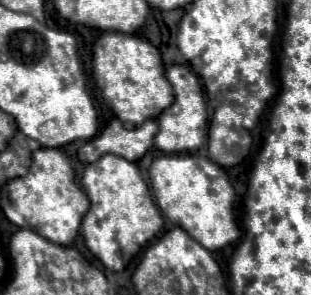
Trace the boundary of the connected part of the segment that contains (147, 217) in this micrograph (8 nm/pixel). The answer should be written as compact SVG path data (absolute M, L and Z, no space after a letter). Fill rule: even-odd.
M103 155L99 161L85 167L81 183L91 201L91 209L81 223L85 245L107 269L123 271L127 263L163 229L159 207L153 203L139 167L123 157Z

